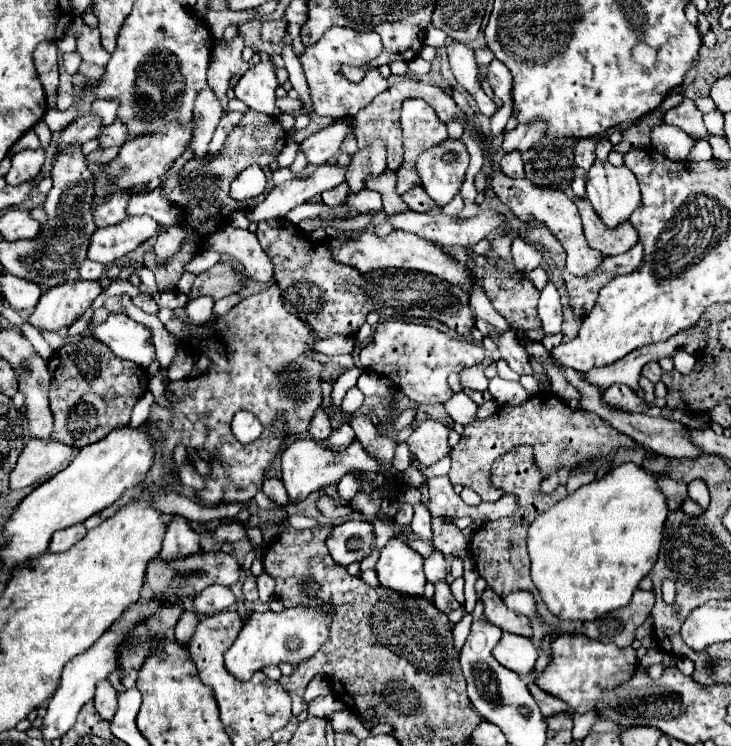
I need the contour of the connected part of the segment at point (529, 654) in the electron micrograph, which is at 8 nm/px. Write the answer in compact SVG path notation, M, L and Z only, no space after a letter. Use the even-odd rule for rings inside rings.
M503 632L499 644L493 648L493 656L501 666L517 672L519 676L527 676L535 666L537 650L529 638Z

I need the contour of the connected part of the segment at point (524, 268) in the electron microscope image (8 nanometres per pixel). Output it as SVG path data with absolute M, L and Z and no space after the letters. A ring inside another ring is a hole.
M517 238L513 240L513 246L511 246L511 256L513 256L513 264L515 264L515 270L517 272L529 272L529 270L535 270L539 264L541 264L541 250L529 242L525 242L523 238Z

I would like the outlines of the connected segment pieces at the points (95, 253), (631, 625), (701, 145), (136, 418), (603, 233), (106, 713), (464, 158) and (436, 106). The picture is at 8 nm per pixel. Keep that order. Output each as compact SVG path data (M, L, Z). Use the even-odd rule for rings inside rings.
M131 216L125 224L117 224L117 228L105 228L93 234L89 244L89 260L101 264L117 262L145 240L157 238L163 232L165 228L149 216Z
M637 590L631 604L617 608L597 620L585 622L585 626L581 626L581 634L599 642L613 642L621 648L631 646L635 630L649 618L653 604L655 594L651 590Z
M697 142L695 144L695 148L693 148L693 156L691 156L691 160L711 160L713 158L713 152L711 152L711 146L709 146L709 142Z
M150 391L145 392L133 407L128 426L137 428L144 423L149 417L150 407L153 402L154 396L152 393Z
M573 198L573 200L581 212L585 238L591 248L599 250L605 256L617 256L617 254L631 250L639 242L639 236L629 222L621 224L621 228L617 230L605 228L605 224L597 220L597 214L593 212L593 206L589 204L587 198Z
M101 680L95 690L95 710L101 714L101 718L111 720L117 712L117 692L111 686L109 680Z
M447 138L443 142L439 142L433 148L427 148L419 154L415 170L421 178L421 186L423 190L437 200L439 206L445 206L453 200L455 194L459 194L463 180L465 180L465 172L469 166L469 152L467 146L461 140L453 140ZM453 150L457 152L457 162L455 164L445 164L441 160L441 156Z
M403 78L399 82L395 82L391 88L387 88L385 92L381 92L369 106L365 106L357 116L355 116L355 134L357 134L357 142L359 148L367 146L371 140L381 138L387 144L387 166L391 170L397 170L401 164L401 154L403 154L403 146L401 146L401 124L399 124L399 114L401 114L401 102L405 98L421 98L427 104L431 104L431 108L437 112L437 116L447 122L451 118L461 118L465 124L465 114L459 110L459 106L453 102L453 98L449 98L439 86L433 86L431 82L425 80L411 80L411 78Z

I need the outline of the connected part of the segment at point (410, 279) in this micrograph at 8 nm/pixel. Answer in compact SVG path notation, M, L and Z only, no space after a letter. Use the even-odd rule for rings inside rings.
M285 218L265 220L259 224L257 238L263 250L275 264L275 282L281 288L281 300L285 308L301 318L317 338L331 338L335 334L355 336L355 332L363 326L369 312L379 312L383 318L435 318L445 326L453 328L457 334L469 338L471 330L475 328L475 314L469 306L469 294L445 280L417 270L403 270L403 268L389 268L389 270L373 270L373 272L357 272L357 268L341 264L333 258L333 248L327 240L315 242L307 240L301 228Z

